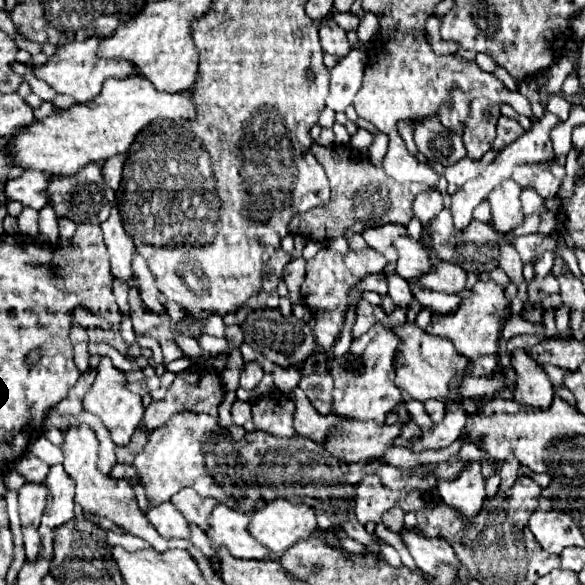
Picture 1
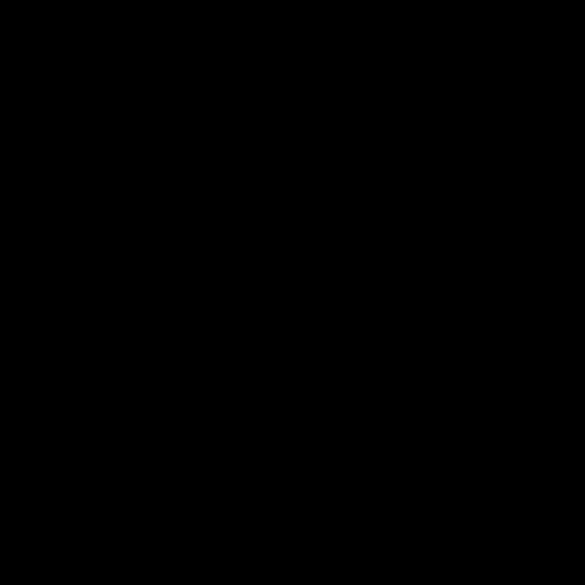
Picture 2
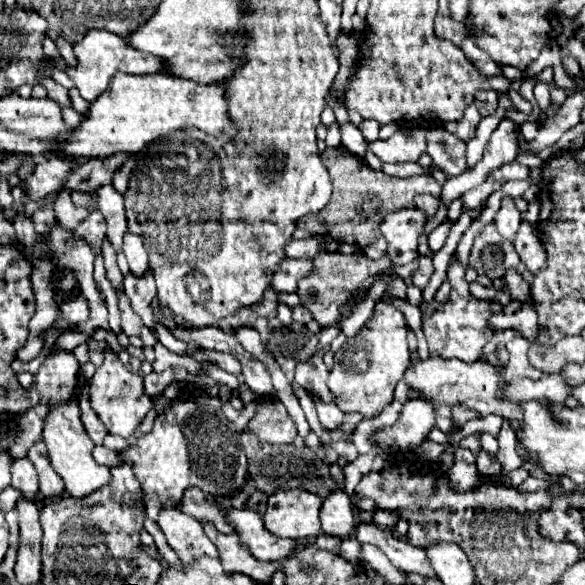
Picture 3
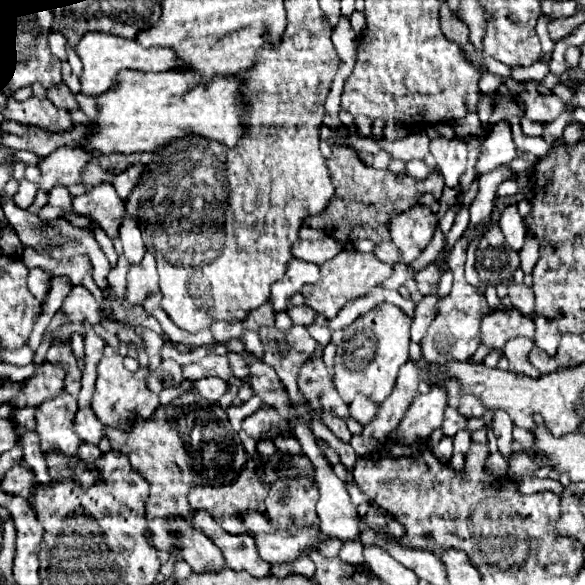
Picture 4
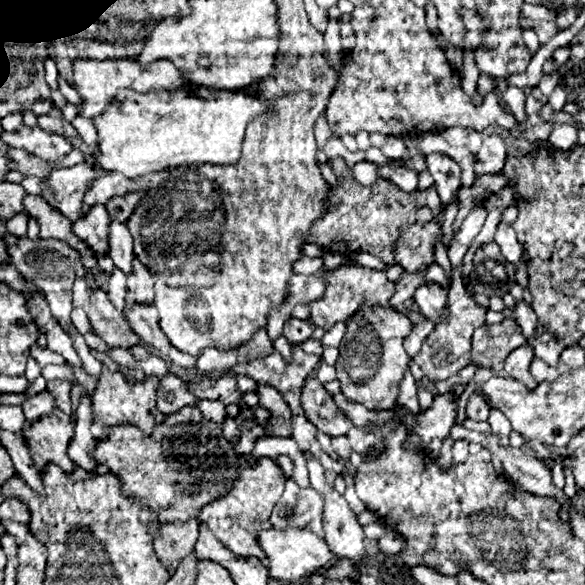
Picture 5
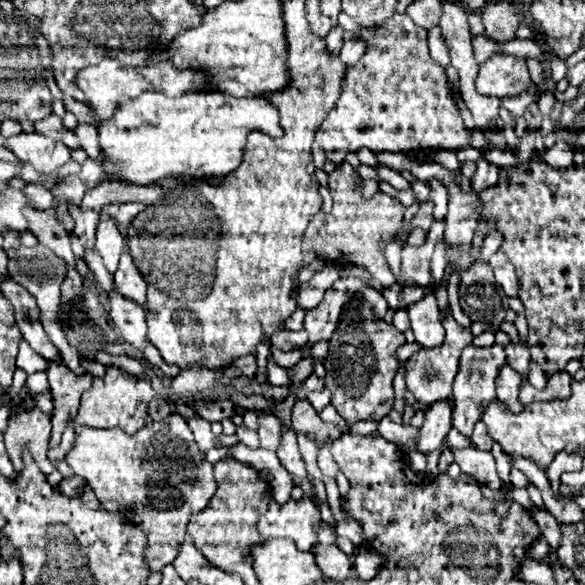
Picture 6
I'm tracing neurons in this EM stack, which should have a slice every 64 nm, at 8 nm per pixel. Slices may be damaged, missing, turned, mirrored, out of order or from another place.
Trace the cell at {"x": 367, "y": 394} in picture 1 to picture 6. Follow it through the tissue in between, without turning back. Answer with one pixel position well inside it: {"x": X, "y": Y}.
{"x": 360, "y": 370}

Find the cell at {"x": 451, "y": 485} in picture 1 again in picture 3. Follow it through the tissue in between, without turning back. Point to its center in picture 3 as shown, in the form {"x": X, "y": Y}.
{"x": 464, "y": 475}

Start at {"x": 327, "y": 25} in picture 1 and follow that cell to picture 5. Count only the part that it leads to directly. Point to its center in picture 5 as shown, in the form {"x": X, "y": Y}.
{"x": 318, "y": 17}

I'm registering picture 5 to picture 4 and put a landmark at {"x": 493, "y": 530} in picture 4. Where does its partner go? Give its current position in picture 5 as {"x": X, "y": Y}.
{"x": 497, "y": 541}

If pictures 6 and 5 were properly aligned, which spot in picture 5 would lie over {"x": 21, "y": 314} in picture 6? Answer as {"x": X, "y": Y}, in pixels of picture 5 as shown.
{"x": 32, "y": 309}

